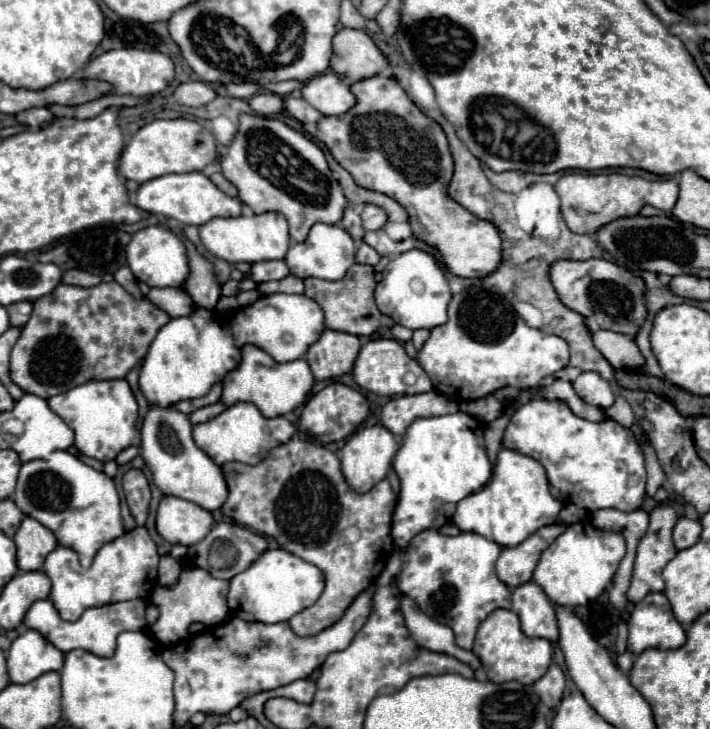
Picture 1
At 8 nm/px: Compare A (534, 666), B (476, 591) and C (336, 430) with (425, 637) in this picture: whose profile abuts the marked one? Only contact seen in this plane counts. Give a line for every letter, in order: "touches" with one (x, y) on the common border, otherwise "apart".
A: touches (478, 657)
B: touches (438, 621)
C: apart

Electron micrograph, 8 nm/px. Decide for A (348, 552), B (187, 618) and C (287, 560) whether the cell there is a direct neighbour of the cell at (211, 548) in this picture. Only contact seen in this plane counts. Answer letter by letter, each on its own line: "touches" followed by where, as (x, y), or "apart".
A: touches (251, 529)
B: touches (207, 572)
C: touches (250, 564)

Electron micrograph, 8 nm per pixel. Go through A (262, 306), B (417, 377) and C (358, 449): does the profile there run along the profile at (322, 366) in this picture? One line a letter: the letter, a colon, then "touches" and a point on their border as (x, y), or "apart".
A: touches (314, 342)
B: touches (355, 359)
C: apart

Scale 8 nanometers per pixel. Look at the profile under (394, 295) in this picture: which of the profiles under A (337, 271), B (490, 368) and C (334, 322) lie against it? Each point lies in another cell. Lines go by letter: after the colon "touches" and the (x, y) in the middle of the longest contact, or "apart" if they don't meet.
A: apart
B: touches (447, 314)
C: touches (374, 299)

